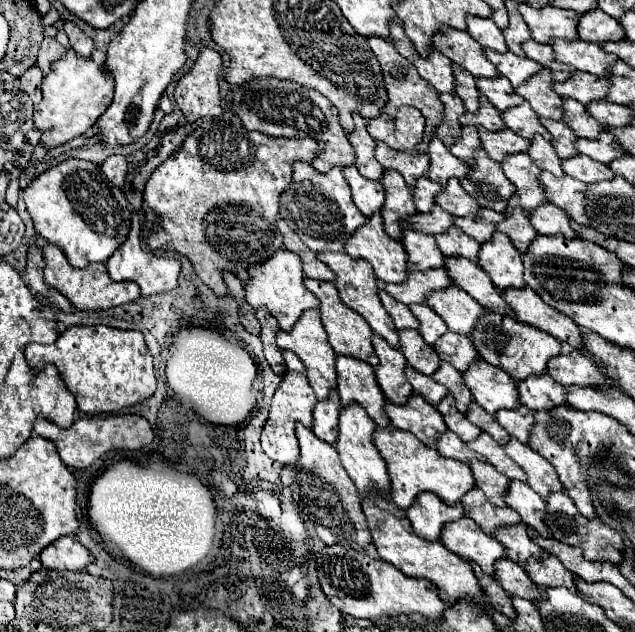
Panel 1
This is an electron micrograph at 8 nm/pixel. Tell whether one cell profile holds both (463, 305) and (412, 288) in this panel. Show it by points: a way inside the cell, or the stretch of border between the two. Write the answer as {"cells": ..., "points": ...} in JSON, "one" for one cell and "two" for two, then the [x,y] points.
{"cells":"two","points":[[424,303],[425,299],[427,299],[427,295],[430,292],[444,291],[446,288],[452,287],[453,285]]}

